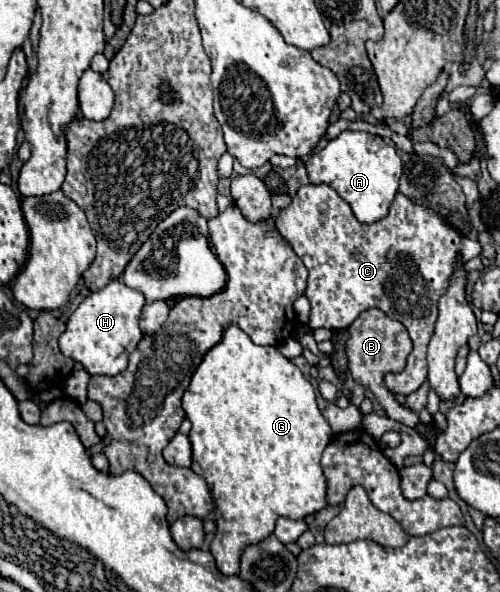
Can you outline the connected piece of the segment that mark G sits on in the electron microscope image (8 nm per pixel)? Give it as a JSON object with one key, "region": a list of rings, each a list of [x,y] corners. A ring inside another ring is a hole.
{"region":[[[229,327],[223,341],[195,369],[191,385],[183,395],[183,411],[193,423],[189,431],[193,447],[191,469],[207,481],[217,509],[217,533],[211,543],[211,553],[223,575],[239,573],[239,559],[245,547],[267,539],[279,517],[295,521],[327,507],[327,483],[319,461],[333,431],[315,403],[313,385],[275,347],[259,347],[239,327]]]}

